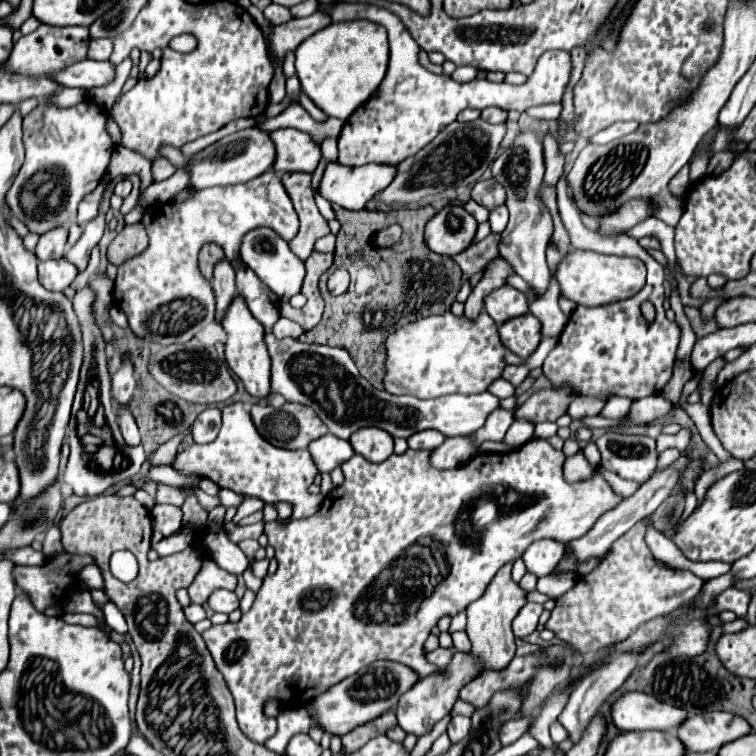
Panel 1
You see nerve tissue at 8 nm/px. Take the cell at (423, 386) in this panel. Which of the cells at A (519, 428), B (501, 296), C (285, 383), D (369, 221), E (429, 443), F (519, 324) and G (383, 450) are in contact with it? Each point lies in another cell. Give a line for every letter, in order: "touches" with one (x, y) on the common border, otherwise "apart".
A: apart
B: touches (491, 318)
C: touches (433, 397)
D: touches (384, 349)
E: apart
F: touches (500, 340)
G: apart

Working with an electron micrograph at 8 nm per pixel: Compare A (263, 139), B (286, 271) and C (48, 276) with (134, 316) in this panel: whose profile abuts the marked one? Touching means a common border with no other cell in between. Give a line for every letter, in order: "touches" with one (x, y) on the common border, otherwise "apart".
A: touches (232, 184)
B: touches (243, 236)
C: apart

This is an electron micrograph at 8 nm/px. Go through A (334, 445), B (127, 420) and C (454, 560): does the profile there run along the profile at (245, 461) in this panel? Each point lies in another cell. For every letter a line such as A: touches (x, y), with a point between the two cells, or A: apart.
A: touches (312, 460)
B: apart
C: touches (312, 514)

